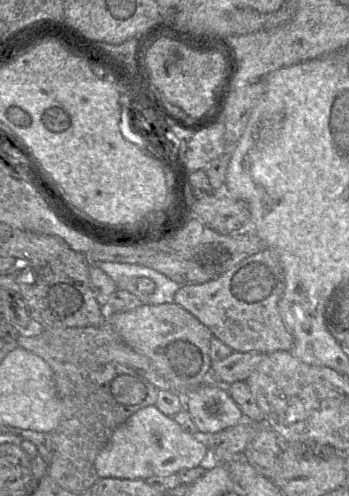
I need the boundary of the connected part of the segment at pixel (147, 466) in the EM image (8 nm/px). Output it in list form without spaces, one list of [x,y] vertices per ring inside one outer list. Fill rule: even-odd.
[[[156,405],[139,409],[118,426],[107,444],[98,453],[95,468],[100,478],[146,480],[153,476],[178,474],[181,469],[194,468],[211,453],[202,437],[187,433]]]

